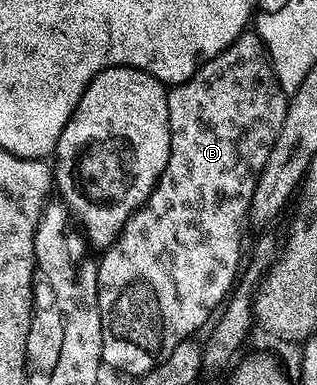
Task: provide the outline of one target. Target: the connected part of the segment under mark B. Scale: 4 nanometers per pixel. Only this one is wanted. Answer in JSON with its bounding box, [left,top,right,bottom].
[128,30,288,358]

